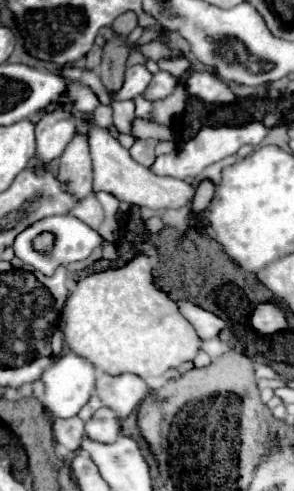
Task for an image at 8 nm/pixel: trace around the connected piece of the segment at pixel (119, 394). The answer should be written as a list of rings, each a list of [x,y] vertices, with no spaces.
[[[104,373],[96,381],[96,395],[102,399],[102,405],[110,407],[120,419],[124,419],[146,399],[148,387],[144,379],[134,373],[122,373],[120,377]]]

